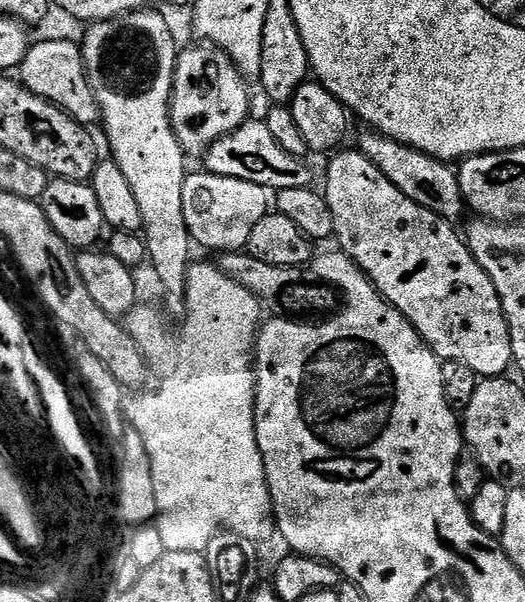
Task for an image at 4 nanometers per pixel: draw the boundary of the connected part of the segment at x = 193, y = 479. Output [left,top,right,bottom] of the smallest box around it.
[124,263,276,554]

